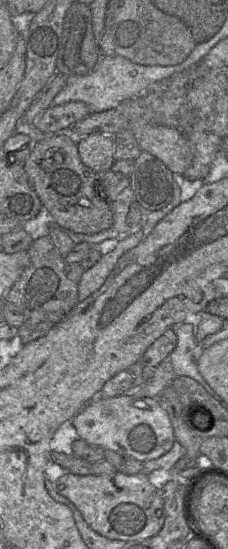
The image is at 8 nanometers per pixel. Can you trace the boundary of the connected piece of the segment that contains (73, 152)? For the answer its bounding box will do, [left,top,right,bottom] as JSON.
[23,131,113,235]

